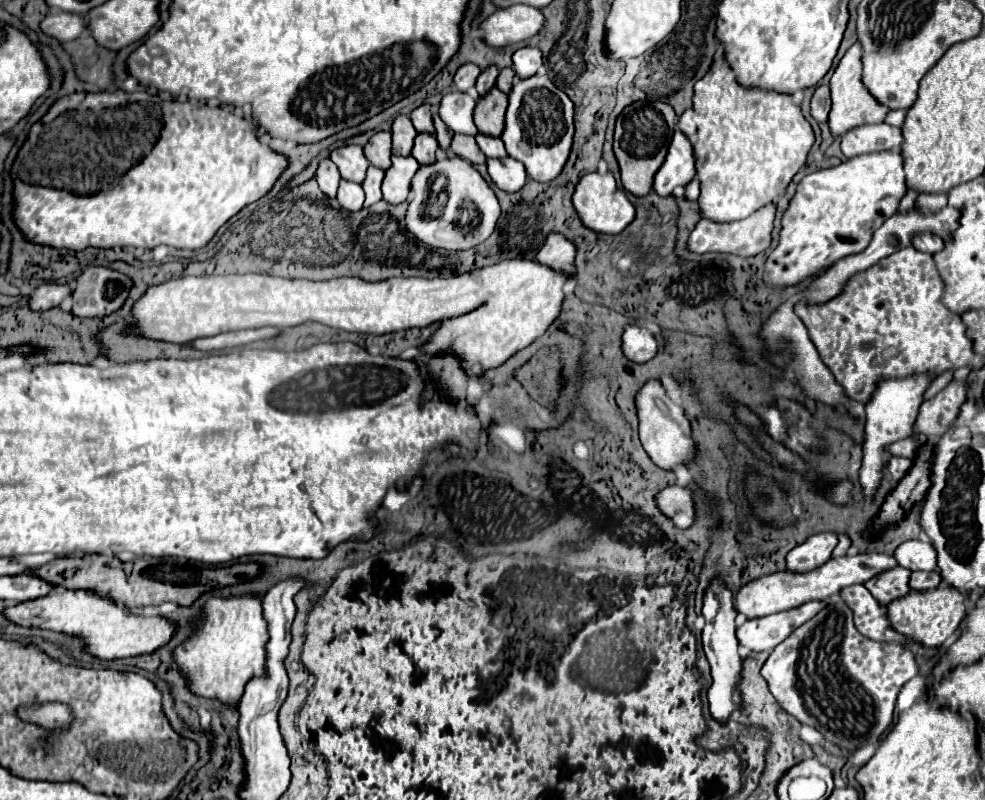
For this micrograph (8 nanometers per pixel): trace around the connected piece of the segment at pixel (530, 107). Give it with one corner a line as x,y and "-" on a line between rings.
536,74
530,80
514,80
514,92
508,96
510,104
506,110
506,134
502,134
502,142
506,146
508,156
520,160
526,166
526,172
536,182
552,182
564,170
572,140
574,140
574,102
568,98
566,92
554,86
554,82
546,74

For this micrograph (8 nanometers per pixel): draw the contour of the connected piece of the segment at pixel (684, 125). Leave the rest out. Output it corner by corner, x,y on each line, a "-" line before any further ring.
690,108
690,110
686,110
682,116
680,116
680,120
678,120
678,124
680,124
680,130
692,140
692,142
696,142
696,122
694,122
694,110

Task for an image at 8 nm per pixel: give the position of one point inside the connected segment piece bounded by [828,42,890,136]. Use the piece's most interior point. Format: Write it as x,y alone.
852,104

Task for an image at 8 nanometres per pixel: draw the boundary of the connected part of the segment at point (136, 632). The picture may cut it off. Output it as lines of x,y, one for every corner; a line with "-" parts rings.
58,588
56,592
44,598
6,608
6,616
20,626
38,626
82,636
88,642
88,650
104,660
152,654
158,648
164,648
176,634
176,624
170,622
168,618
164,616
148,618
132,614
124,604
114,602
108,596
98,596
96,592
90,590

